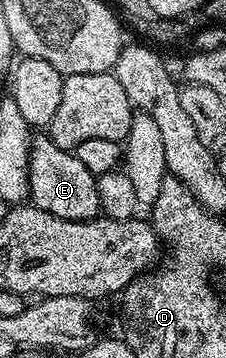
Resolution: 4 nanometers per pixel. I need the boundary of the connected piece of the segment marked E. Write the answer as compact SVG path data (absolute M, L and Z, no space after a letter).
M32 136L31 147L27 150L27 191L30 204L36 209L70 221L89 221L100 216L95 179L96 174L91 173L89 167L85 167L85 163L75 157L74 152L57 147L57 143L53 143L50 136Z

